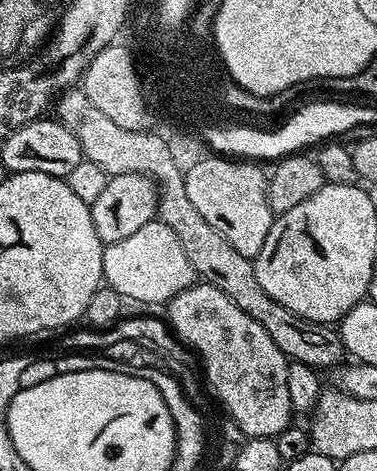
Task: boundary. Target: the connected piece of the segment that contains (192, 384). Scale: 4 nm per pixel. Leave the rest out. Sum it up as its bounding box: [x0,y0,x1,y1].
[62,317,203,403]

